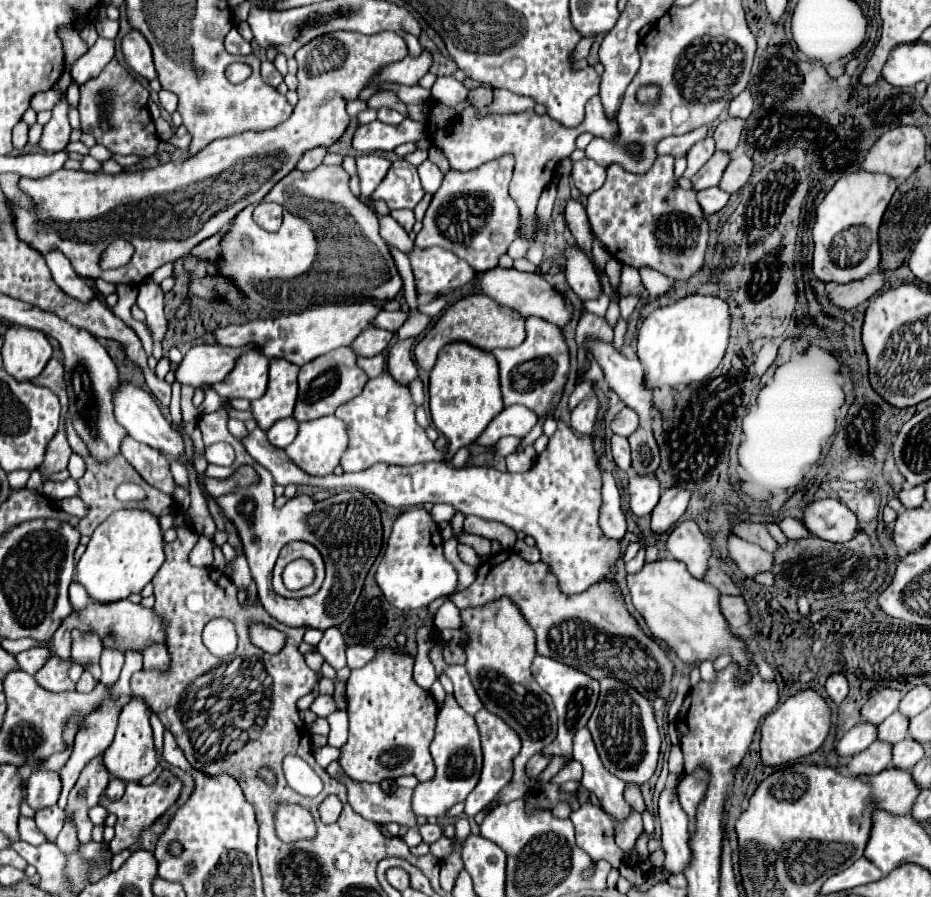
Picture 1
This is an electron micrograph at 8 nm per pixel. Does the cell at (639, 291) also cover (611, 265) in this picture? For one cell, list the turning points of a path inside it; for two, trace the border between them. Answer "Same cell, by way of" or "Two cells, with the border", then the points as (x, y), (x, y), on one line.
Two cells, with the border (616, 294), (618, 292), (617, 285), (619, 282), (622, 266)

